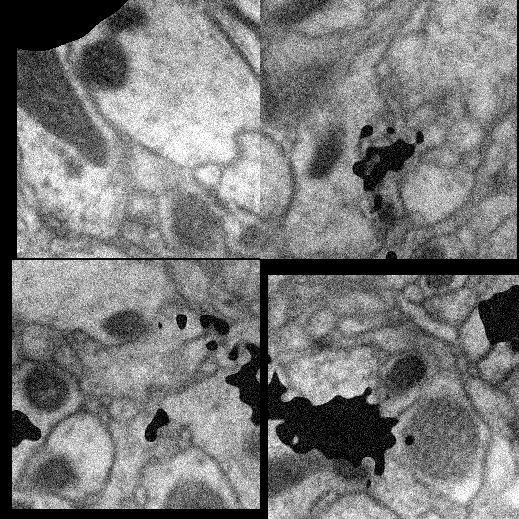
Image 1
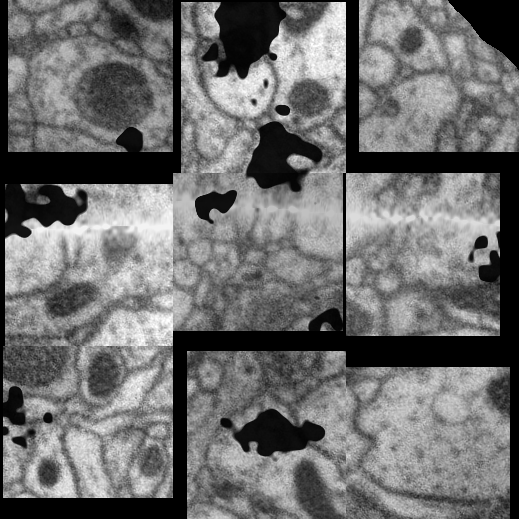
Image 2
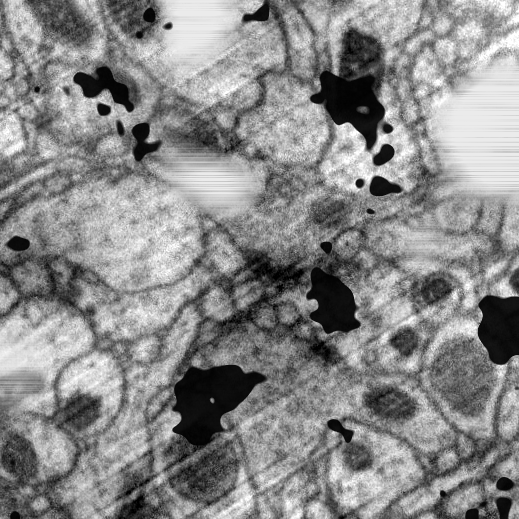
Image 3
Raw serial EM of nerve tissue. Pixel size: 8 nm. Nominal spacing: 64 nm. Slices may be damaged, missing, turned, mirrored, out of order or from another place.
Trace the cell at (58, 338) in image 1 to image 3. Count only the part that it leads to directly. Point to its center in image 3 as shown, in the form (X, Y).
(34, 278)

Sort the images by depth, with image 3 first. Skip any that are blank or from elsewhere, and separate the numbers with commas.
3, 2, 1

